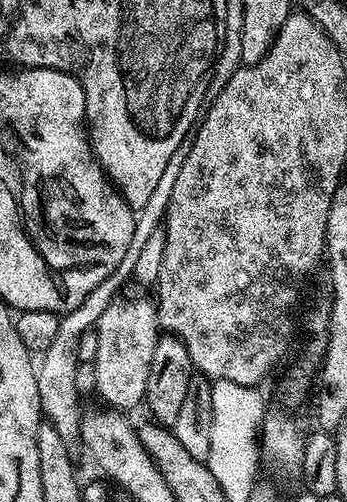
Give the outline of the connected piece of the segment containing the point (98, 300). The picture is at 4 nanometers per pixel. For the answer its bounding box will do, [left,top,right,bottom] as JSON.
[37,168,179,459]

